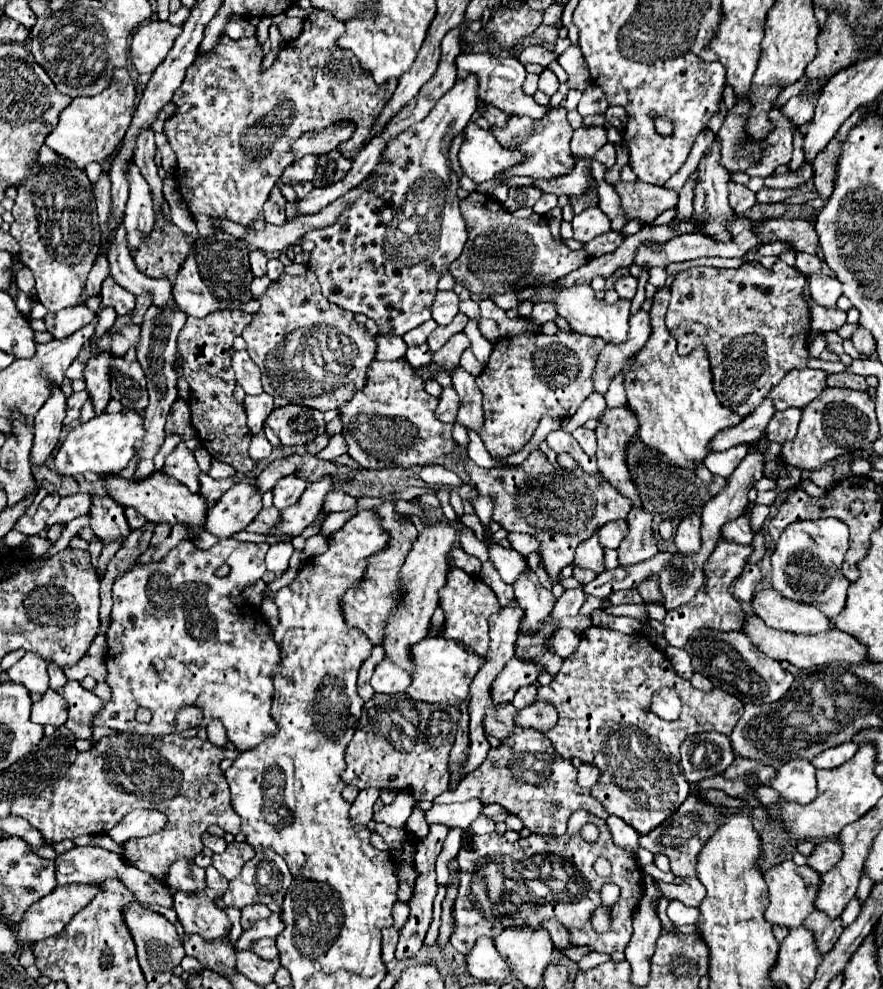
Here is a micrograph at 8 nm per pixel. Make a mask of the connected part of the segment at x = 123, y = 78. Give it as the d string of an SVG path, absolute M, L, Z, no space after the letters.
M125 68L113 70L109 88L91 98L75 98L59 116L57 128L49 132L45 144L57 154L69 158L79 168L85 168L89 162L107 160L119 146L125 136L125 130L131 124L135 106L135 84Z

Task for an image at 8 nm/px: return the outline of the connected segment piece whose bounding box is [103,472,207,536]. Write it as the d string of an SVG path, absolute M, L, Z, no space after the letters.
M153 472L153 476L135 480L135 478L119 478L115 474L107 474L103 478L103 488L107 490L107 494L121 504L123 508L135 508L141 516L145 516L151 522L165 522L165 524L175 524L175 522L183 522L187 524L193 534L197 536L199 532L203 532L203 524L205 524L205 514L207 514L207 504L205 498L199 494L189 492L189 488L177 484L177 480L169 478L163 472Z

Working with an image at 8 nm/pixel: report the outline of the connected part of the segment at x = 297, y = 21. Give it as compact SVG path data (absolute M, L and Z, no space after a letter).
M285 18L279 24L279 34L283 36L283 40L293 40L301 34L303 30L303 18Z

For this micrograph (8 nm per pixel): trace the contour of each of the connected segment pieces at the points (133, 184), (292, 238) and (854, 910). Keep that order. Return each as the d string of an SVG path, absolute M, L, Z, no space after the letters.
M135 164L129 166L129 202L125 208L125 228L127 228L127 242L131 248L137 248L141 240L151 232L155 222L153 216L153 198L149 192L149 184L141 176Z
M363 182L363 184L359 184L357 188L349 190L345 196L341 196L339 200L335 200L333 204L329 204L327 208L323 208L321 212L297 216L297 218L285 222L283 226L271 226L271 224L267 224L263 230L257 232L257 230L253 230L253 228L243 228L241 224L233 224L231 220L217 220L217 228L221 228L221 232L231 234L231 236L235 236L235 238L239 238L239 240L247 240L253 248L259 248L259 250L263 250L263 252L283 252L283 250L287 250L289 246L299 244L299 242L301 242L301 236L307 234L311 228L319 228L319 226L329 226L329 224L333 224L333 220L337 220L337 216L339 216L351 202L355 202L355 200L365 192L365 186L367 186L367 184Z
M856 896L850 900L849 904L841 914L842 925L844 928L849 926L857 919L861 906L862 904L859 900L857 900Z

